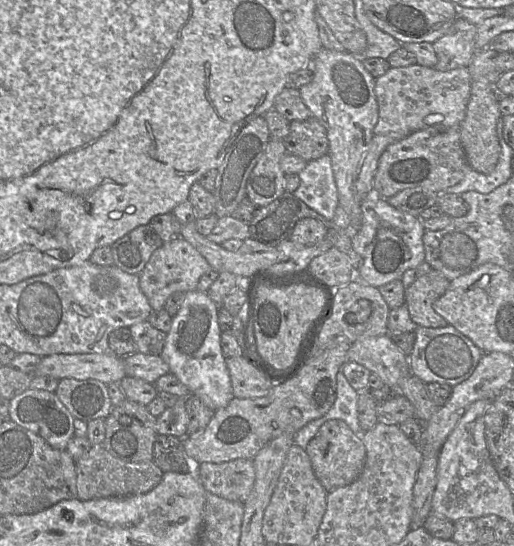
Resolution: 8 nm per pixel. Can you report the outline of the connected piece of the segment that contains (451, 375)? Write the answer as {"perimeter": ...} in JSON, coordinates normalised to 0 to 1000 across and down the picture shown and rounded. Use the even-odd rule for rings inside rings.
{"perimeter":[[[879,595],[837,601],[813,597],[807,628],[794,652],[796,674],[823,701],[870,703],[877,709],[911,694],[940,652],[940,645]]]}

